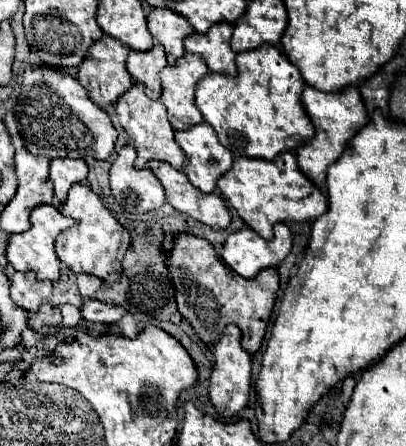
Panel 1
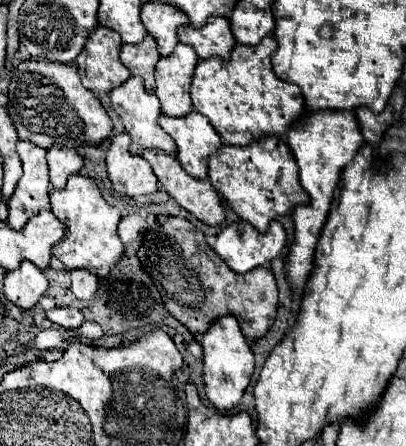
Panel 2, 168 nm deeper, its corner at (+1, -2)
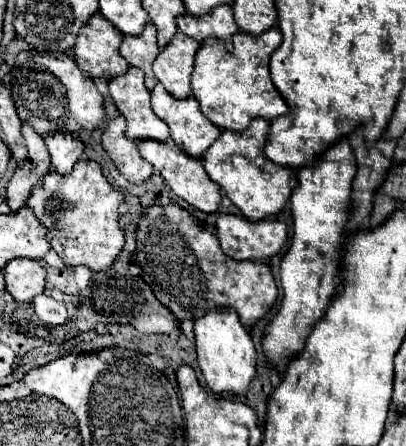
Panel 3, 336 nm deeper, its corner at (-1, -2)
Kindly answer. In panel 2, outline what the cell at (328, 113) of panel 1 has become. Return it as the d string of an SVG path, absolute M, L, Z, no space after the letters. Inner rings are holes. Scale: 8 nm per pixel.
M317 111L305 117L305 121L299 123L297 129L291 129L287 133L287 143L295 155L295 161L299 165L299 179L305 191L309 193L307 205L297 205L293 209L293 223L295 223L295 239L289 247L287 259L285 259L285 275L289 281L289 287L293 291L293 299L299 301L305 283L313 269L315 259L315 245L321 235L321 229L327 221L333 191L341 179L341 171L353 161L357 151L363 147L363 135L359 131L357 119L353 111Z

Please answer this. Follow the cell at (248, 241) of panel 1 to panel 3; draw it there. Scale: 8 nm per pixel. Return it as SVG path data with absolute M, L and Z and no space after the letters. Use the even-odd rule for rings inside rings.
M219 215L217 237L223 247L223 253L235 261L269 261L281 251L287 241L287 225L277 219L263 219L251 223L241 215Z

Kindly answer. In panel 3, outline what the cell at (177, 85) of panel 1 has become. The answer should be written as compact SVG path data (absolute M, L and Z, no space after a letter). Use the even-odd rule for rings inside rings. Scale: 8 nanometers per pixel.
M177 33L153 63L153 75L177 99L187 99L191 95L189 81L197 49L199 43L195 43L195 39Z

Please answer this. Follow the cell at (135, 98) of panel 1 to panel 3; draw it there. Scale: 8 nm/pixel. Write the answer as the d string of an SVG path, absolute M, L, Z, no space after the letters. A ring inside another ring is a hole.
M129 69L125 75L119 75L109 81L109 91L119 113L127 119L127 139L155 139L167 141L169 127L153 113L151 109L151 91L145 87L143 71Z

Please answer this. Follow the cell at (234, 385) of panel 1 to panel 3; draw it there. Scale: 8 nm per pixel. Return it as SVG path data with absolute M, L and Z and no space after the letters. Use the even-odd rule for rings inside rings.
M231 309L209 311L203 319L195 319L195 347L197 361L207 381L207 387L215 395L241 395L251 385L257 371L257 351L251 335L241 325L239 317Z

